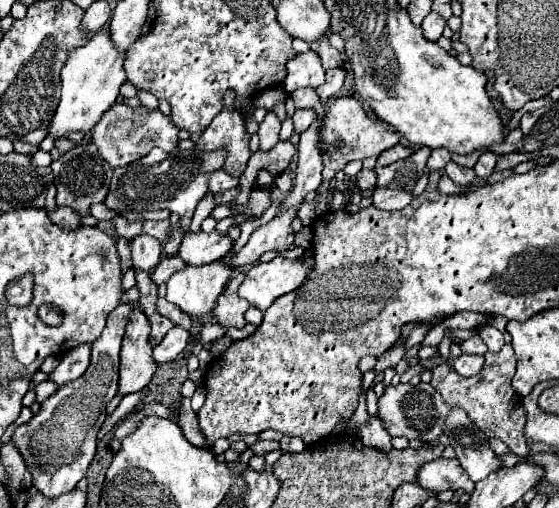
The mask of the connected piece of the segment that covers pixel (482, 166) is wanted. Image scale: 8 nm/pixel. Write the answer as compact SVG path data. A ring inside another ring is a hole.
M491 151L483 153L483 155L479 157L477 165L475 165L475 173L477 173L479 177L489 177L489 175L493 173L493 169L495 169L495 161L497 161L497 155L495 155L495 153L491 153Z

